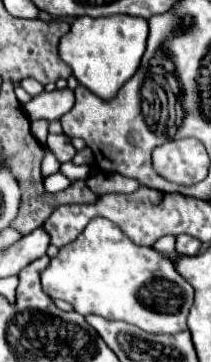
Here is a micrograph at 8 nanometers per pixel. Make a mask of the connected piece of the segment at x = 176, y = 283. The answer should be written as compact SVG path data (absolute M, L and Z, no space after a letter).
M93 219L83 233L69 245L59 249L59 255L51 259L49 267L41 273L43 291L51 299L63 299L75 307L81 315L101 315L105 319L119 319L147 333L179 333L187 329L187 315L193 303L193 287L175 271L173 261L159 255L151 247L141 247L129 241L117 225L107 219Z

